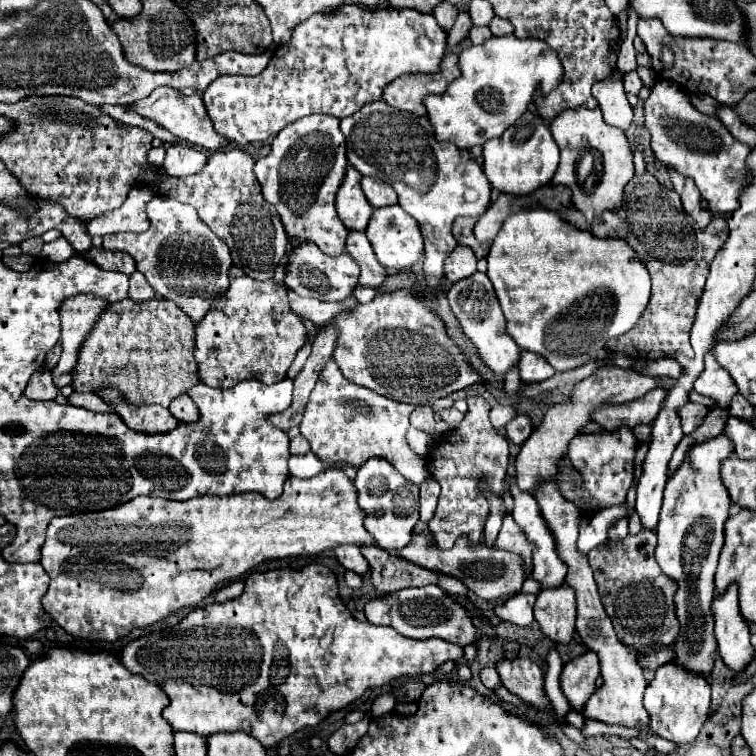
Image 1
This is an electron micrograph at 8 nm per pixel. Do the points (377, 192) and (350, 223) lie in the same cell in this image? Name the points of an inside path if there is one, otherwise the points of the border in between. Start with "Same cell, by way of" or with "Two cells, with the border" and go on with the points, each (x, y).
Two cells, with the border (364, 176), (361, 179), (361, 189), (363, 189), (363, 193), (365, 193), (367, 201), (369, 201), (369, 203), (374, 207), (374, 209)

